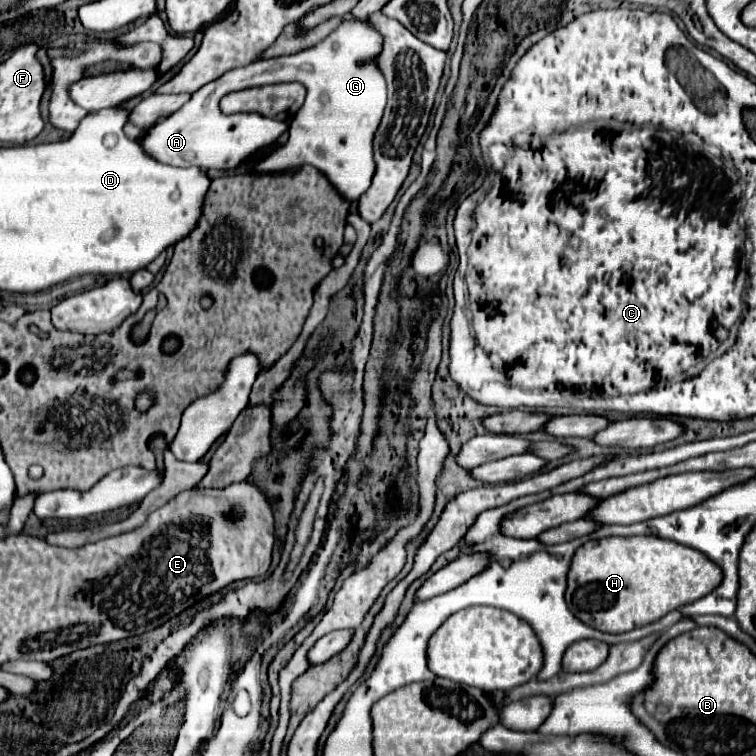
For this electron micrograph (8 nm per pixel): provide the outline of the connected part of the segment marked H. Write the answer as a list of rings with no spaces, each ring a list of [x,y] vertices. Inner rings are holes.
[[[607,537],[599,541],[587,541],[573,557],[571,571],[567,575],[567,605],[571,613],[605,633],[625,633],[643,625],[649,625],[663,615],[689,605],[709,595],[723,581],[723,571],[707,555],[685,547],[681,543],[661,537]]]

